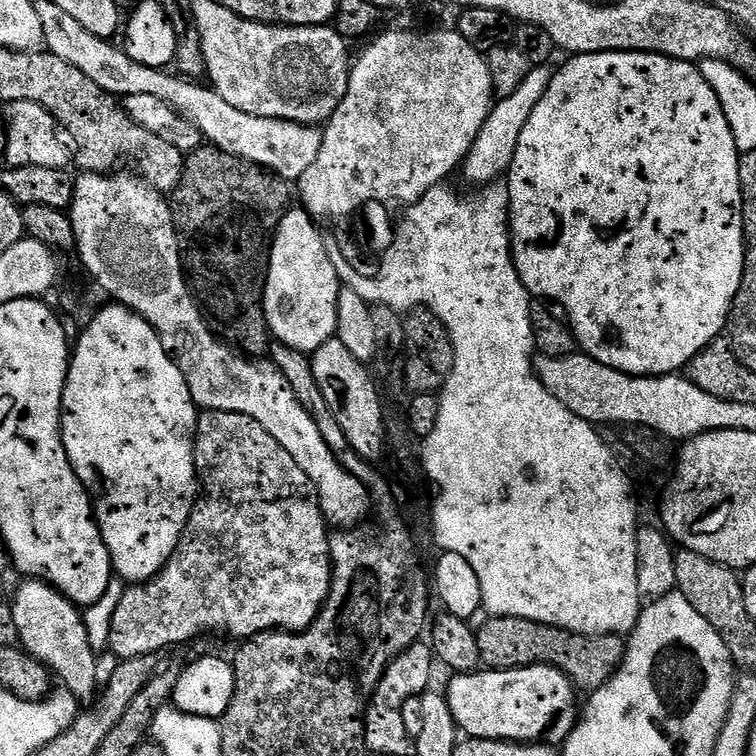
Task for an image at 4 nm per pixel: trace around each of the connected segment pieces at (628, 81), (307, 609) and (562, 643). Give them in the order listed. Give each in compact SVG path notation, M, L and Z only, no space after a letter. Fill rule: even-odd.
M595 52L594 54L573 55L559 69L553 71L552 81L542 94L542 102L534 106L534 114L526 121L525 128L518 138L518 150L514 150L514 162L508 167L506 183L508 186L508 228L512 231L512 261L526 286L526 290L533 297L543 298L545 301L557 300L568 311L567 323L576 336L579 351L585 356L602 362L602 366L610 366L619 372L631 376L671 376L687 369L689 362L701 350L707 348L728 327L728 311L732 309L734 298L740 289L742 274L744 273L744 207L740 193L740 157L741 152L736 149L734 134L730 134L730 122L726 122L726 114L722 114L722 102L718 102L718 94L710 90L710 82L702 78L699 67L687 60L675 60L669 56L659 56L653 52Z
M201 411L196 417L198 495L174 554L153 580L125 587L112 621L108 648L117 661L156 656L163 648L188 644L203 632L225 632L243 642L263 632L305 632L328 601L332 546L316 487L302 466L246 414Z
M494 616L475 629L480 663L485 669L505 672L545 664L568 675L572 687L584 694L596 692L615 676L624 660L625 641L619 635L582 635L555 628L549 624L530 622L526 618ZM584 691L584 692L583 692Z

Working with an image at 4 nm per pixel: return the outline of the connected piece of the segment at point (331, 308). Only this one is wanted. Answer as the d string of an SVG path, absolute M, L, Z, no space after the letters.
M289 210L278 226L272 240L272 257L268 263L268 278L264 282L264 313L268 319L268 331L279 343L290 346L299 352L314 353L318 346L333 339L338 326L338 298L341 282L326 254L325 237L320 236L317 221L303 210Z

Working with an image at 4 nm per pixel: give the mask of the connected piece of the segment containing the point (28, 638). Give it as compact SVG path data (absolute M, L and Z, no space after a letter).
M28 578L23 583L24 585L17 590L16 596L14 592L11 597L14 626L18 626L19 647L40 661L59 683L61 680L84 703L84 706L91 705L98 695L98 684L96 688L96 652L92 649L92 640L88 637L88 628L84 625L83 618L80 617L81 609L45 580Z

